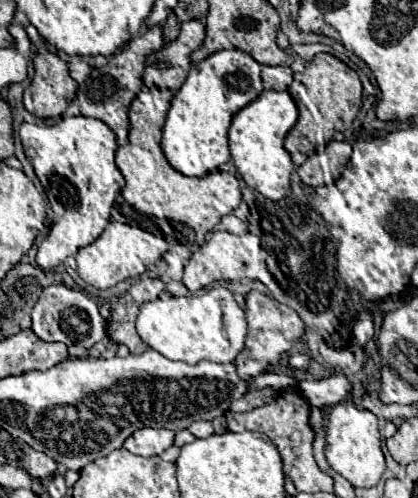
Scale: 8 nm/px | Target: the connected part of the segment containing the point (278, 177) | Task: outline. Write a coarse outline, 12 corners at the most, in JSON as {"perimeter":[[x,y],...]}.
{"perimeter":[[265,89],[231,121],[243,181],[271,201],[291,193],[283,141],[299,109]]}

